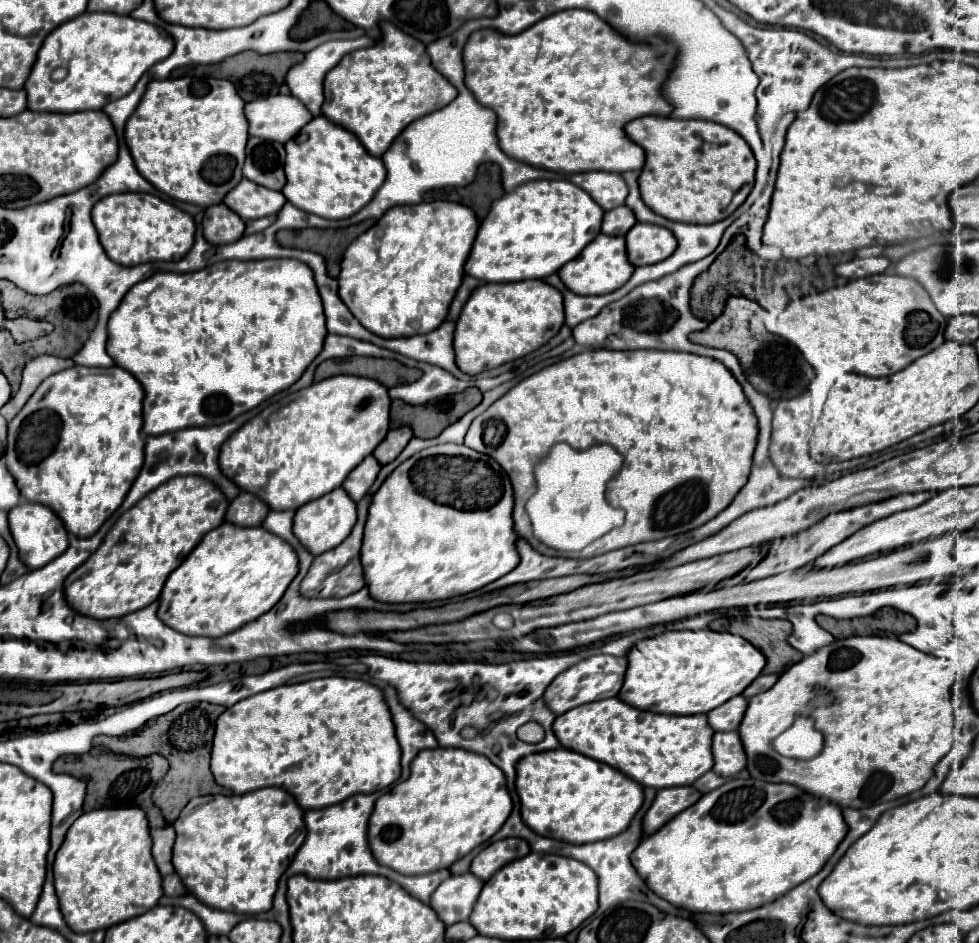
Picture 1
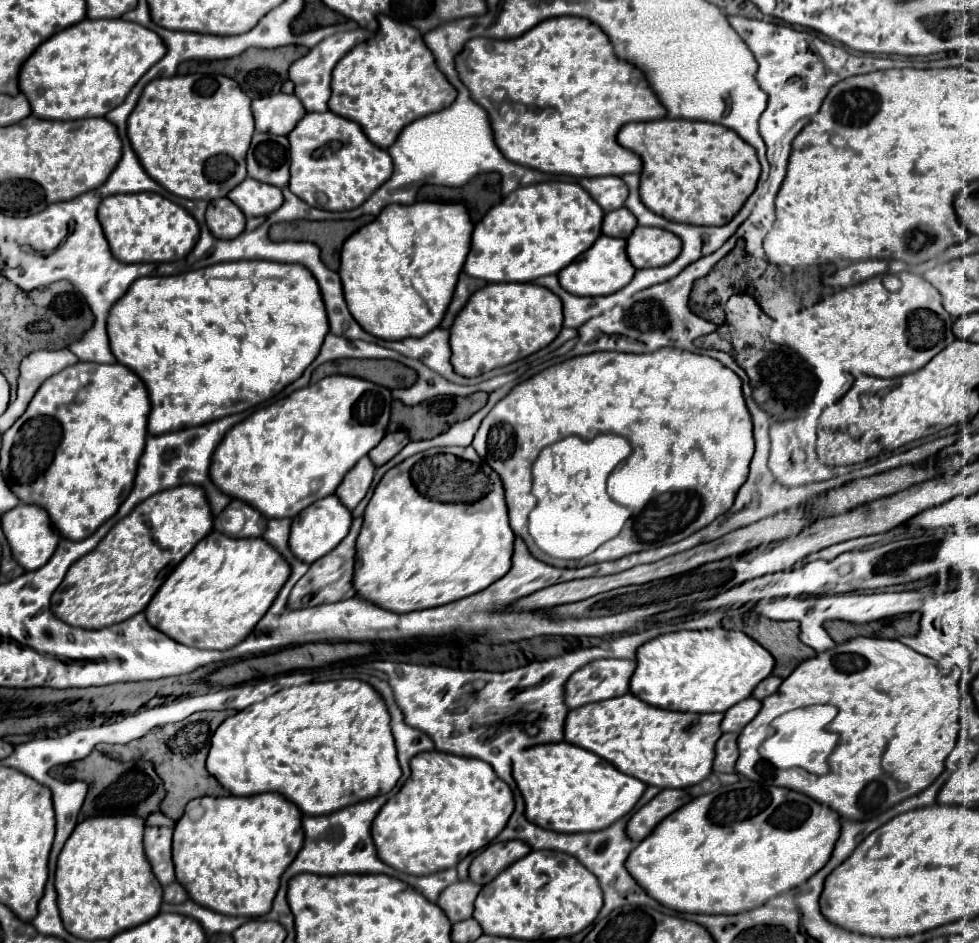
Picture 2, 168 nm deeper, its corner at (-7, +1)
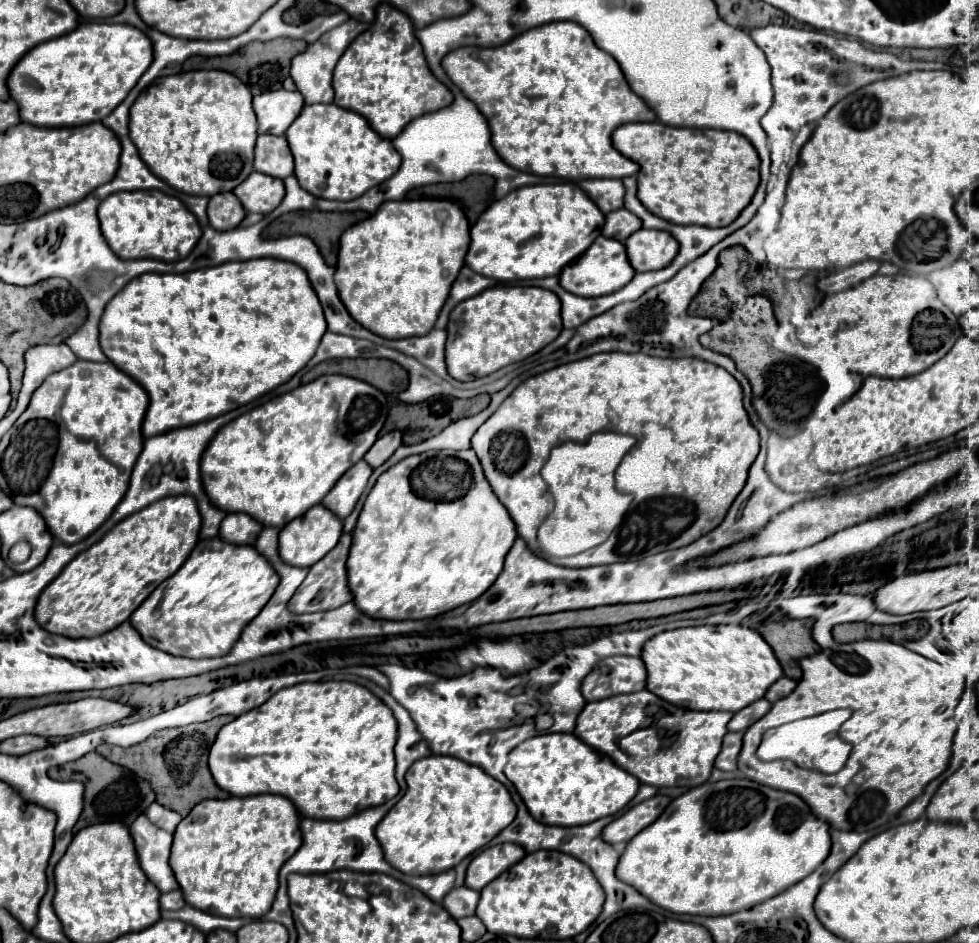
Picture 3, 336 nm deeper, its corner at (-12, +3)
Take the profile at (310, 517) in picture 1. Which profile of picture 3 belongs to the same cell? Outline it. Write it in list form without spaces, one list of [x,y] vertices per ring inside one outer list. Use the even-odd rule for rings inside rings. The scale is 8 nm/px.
[[[318,504],[312,510],[308,510],[304,516],[294,518],[288,526],[284,526],[280,530],[280,536],[278,536],[278,554],[280,554],[282,562],[286,562],[290,566],[310,568],[312,564],[316,564],[320,558],[324,558],[336,546],[340,534],[342,534],[340,518],[330,514],[330,510],[326,510],[324,506]]]

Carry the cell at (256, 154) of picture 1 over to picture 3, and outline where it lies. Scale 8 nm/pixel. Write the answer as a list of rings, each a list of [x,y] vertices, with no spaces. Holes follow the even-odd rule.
[[[272,134],[258,136],[254,168],[258,172],[264,172],[276,178],[290,176],[294,172],[294,164],[292,164],[292,154],[290,154],[286,138],[272,136]]]

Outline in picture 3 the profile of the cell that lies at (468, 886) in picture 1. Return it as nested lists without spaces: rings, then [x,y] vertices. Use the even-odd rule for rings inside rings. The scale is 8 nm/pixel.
[[[460,886],[460,888],[454,888],[450,890],[444,900],[442,900],[442,906],[448,910],[448,914],[452,918],[464,918],[464,916],[472,916],[476,912],[476,906],[478,906],[478,898],[480,898],[480,892],[476,890],[470,890],[466,886]]]

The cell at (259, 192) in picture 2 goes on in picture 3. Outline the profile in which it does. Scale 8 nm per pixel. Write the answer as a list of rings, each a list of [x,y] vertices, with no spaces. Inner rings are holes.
[[[252,172],[248,180],[236,186],[234,194],[238,196],[246,212],[270,214],[284,198],[284,182],[268,174]]]

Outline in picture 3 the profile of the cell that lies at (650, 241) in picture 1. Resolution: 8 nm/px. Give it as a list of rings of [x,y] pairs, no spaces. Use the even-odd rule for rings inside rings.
[[[640,228],[626,240],[626,254],[636,272],[662,270],[678,254],[678,242],[668,232]]]

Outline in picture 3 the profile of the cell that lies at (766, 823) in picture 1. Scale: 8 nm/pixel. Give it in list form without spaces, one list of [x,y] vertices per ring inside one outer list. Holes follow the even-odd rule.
[[[748,778],[706,782],[668,804],[668,810],[636,834],[616,866],[616,876],[642,892],[652,904],[674,914],[722,916],[752,908],[812,874],[830,850],[830,826],[818,820],[802,798]]]

